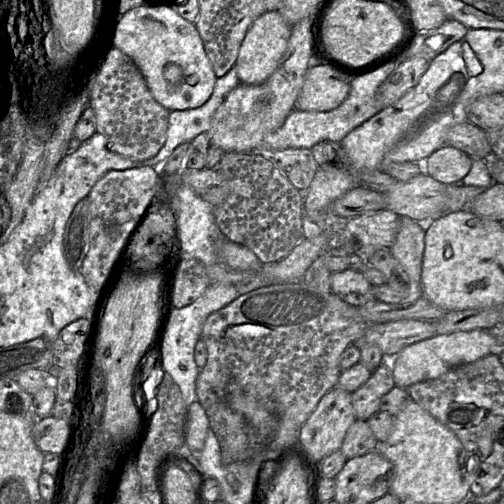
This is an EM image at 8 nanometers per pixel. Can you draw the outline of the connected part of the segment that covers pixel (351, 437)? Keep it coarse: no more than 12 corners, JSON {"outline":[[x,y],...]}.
{"outline":[[366,420],[348,428],[341,452],[347,459],[378,449]]}

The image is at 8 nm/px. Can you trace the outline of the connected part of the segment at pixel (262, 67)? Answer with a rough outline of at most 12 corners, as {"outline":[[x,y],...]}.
{"outline":[[279,11],[249,27],[235,66],[240,83],[264,83],[291,26]]}

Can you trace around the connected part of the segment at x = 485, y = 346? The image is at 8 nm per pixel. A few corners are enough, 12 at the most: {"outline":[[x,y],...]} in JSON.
{"outline":[[488,330],[435,335],[396,355],[395,386],[438,378],[491,353]]}

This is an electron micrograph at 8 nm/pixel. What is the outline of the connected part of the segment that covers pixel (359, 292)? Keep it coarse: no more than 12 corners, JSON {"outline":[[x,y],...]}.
{"outline":[[360,271],[332,273],[331,291],[359,307],[371,300],[372,285]]}

